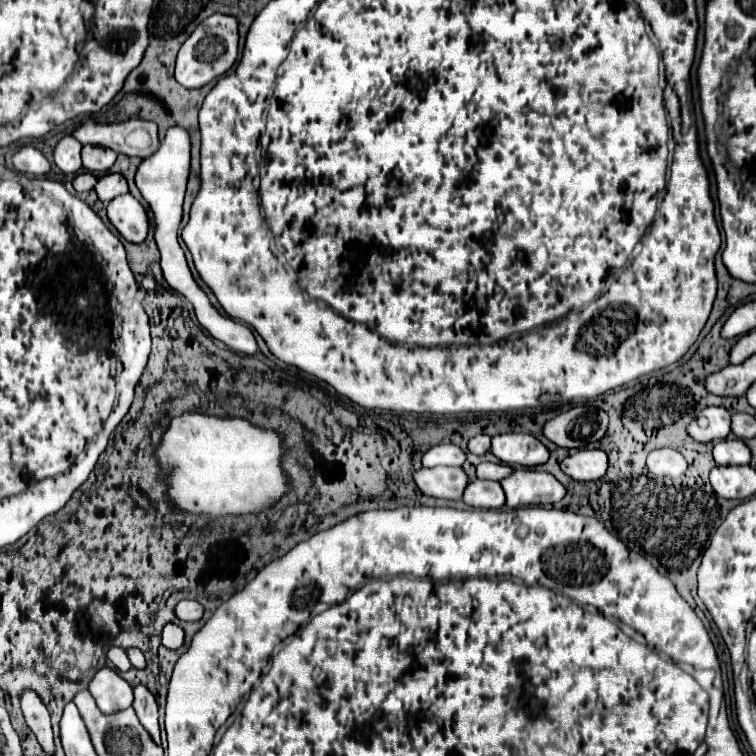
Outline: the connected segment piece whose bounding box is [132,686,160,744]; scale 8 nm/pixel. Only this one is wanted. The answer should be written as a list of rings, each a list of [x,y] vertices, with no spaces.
[[[136,686],[134,688],[134,704],[132,708],[136,710],[136,716],[140,718],[142,726],[146,732],[152,736],[156,744],[160,744],[160,728],[158,728],[158,704],[152,692],[146,686]]]

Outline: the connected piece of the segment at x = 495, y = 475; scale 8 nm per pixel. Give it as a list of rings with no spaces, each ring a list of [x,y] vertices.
[[[482,462],[476,466],[476,476],[486,480],[502,480],[512,474],[512,468],[508,464],[494,464],[494,462]]]

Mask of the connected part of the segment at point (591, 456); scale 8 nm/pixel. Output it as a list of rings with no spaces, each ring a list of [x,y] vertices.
[[[576,450],[560,462],[560,468],[578,482],[598,480],[606,474],[608,456],[602,450]]]

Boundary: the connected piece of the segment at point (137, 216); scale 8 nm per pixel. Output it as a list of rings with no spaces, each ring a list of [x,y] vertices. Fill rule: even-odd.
[[[132,194],[118,196],[108,204],[108,220],[128,242],[142,244],[148,236],[148,214]]]

